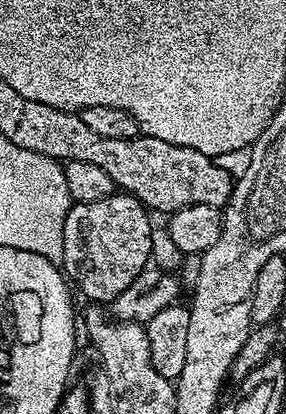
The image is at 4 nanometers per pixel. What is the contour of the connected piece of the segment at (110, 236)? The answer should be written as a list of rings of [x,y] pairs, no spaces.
[[[113,191],[106,199],[94,203],[78,201],[73,204],[62,231],[62,269],[75,292],[80,292],[88,303],[111,303],[118,299],[118,295],[138,279],[140,272],[149,268],[152,221],[148,216],[150,213],[144,204],[123,191]]]

